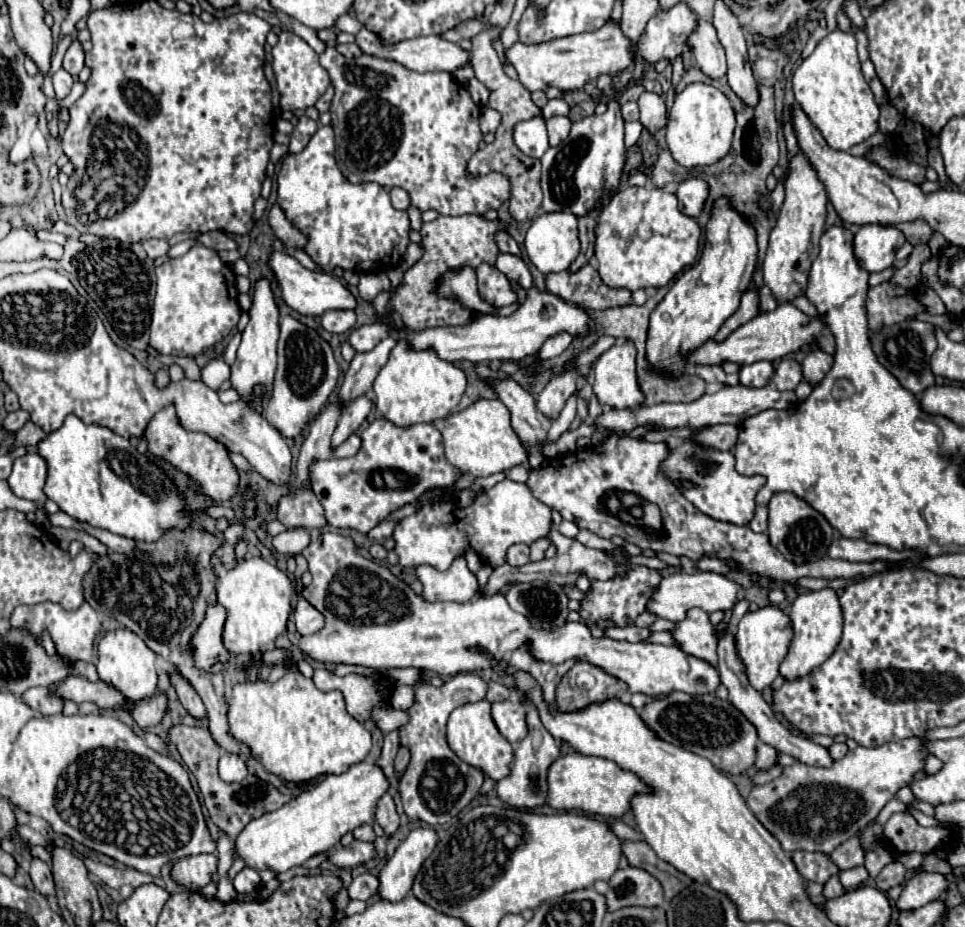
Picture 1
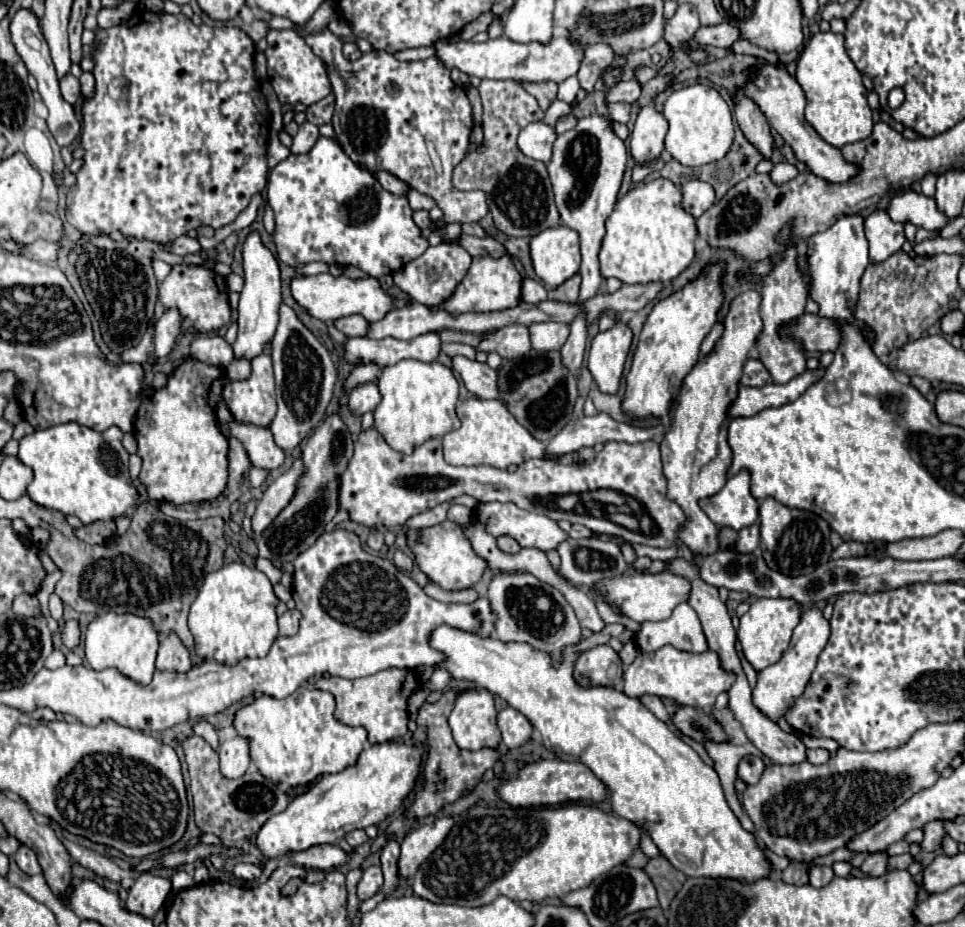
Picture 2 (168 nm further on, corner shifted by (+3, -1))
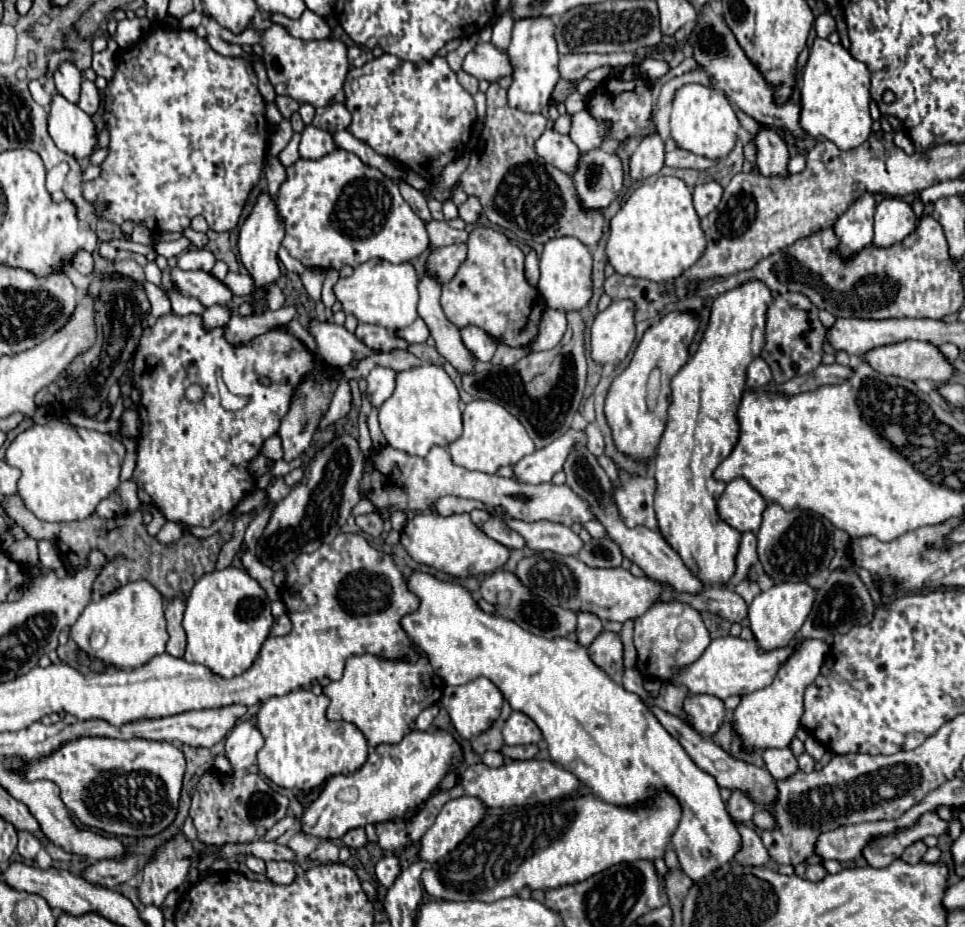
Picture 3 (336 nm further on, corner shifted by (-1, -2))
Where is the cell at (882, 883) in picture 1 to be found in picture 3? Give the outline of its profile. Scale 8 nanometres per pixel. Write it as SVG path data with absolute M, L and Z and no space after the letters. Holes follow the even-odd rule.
M916 841L916 843L912 843L910 847L906 847L906 851L902 853L902 861L906 861L906 863L918 863L920 859L922 859L922 855L926 853L926 845L924 845L924 841Z

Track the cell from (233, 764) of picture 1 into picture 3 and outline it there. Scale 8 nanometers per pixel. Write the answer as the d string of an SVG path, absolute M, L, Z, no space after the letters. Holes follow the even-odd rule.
M254 721L238 723L226 739L226 757L234 769L248 769L256 763L258 751L264 747L264 737Z

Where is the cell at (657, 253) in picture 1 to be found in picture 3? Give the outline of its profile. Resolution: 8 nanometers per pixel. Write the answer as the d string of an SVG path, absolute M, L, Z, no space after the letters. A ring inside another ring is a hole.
M658 177L654 183L642 183L610 221L606 255L620 275L658 283L672 281L690 269L702 257L702 251L706 251L706 235L692 205L692 193L678 177Z

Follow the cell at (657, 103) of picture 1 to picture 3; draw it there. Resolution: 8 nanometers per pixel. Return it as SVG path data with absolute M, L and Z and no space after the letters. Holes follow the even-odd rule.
M648 135L640 141L634 155L630 157L630 177L644 181L658 175L664 167L664 143L660 135Z

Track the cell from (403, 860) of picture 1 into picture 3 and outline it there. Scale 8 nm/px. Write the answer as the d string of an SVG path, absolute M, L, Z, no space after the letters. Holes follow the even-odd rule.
M458 797L458 799L452 799L448 801L442 811L438 813L436 817L436 823L426 831L426 835L422 837L420 841L420 853L418 857L424 859L424 861L438 861L442 857L446 857L454 847L458 847L458 843L482 821L482 815L486 815L486 805L478 799L478 797Z

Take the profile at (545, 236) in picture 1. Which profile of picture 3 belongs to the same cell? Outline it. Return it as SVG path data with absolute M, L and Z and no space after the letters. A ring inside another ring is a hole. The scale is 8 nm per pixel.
M556 237L544 245L540 255L540 281L538 291L542 293L548 307L558 311L582 311L592 299L592 255L588 247L574 237Z

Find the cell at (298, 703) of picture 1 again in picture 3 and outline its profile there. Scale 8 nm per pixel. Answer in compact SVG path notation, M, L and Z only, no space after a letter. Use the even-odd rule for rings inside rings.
M296 689L282 697L262 703L256 725L266 743L258 753L258 769L278 787L310 791L332 775L350 775L368 759L366 737L346 721L328 721L326 709L330 699L314 695L308 689Z

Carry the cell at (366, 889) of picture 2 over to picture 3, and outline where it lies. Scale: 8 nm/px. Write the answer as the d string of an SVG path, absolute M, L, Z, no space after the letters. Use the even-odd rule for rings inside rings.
M388 855L376 863L376 877L384 887L392 887L400 869L400 859L396 855Z

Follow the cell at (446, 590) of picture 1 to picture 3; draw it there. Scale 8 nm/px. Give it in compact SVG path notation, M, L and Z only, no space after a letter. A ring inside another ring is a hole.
M426 511L422 515L414 515L402 529L400 541L414 561L436 567L452 577L494 573L496 569L502 569L510 557L510 549L502 547L502 543L484 535L482 529L472 523L468 513L444 517L436 511Z

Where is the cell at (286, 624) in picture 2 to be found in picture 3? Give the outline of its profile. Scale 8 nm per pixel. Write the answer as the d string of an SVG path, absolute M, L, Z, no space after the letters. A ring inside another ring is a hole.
M284 613L284 615L280 615L280 617L274 621L274 625L272 625L272 635L286 635L290 629L292 629L292 623L290 623L288 615Z

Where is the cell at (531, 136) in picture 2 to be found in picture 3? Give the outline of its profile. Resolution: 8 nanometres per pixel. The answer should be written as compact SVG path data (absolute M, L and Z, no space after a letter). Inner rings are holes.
M546 129L542 133L542 137L536 141L536 153L568 175L574 173L574 167L578 167L578 159L582 155L568 135L560 135L554 129Z

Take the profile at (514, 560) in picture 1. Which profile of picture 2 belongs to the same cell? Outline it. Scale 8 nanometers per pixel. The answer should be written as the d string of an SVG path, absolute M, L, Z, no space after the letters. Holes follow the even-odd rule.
M502 536L502 538L498 538L498 548L506 554L516 554L520 550L520 544L510 536Z

